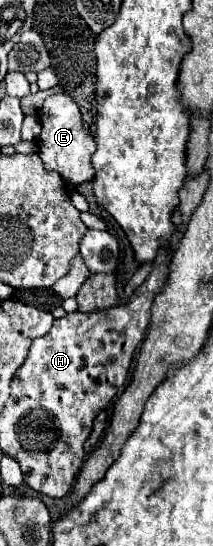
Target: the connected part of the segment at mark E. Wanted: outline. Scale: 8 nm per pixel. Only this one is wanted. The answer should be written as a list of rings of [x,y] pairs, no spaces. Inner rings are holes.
[[[65,92],[49,96],[39,110],[39,122],[43,130],[37,138],[37,146],[45,168],[57,172],[65,182],[71,182],[71,184],[83,184],[93,180],[95,170],[91,166],[91,154],[95,152],[95,138],[83,126],[77,102]]]

